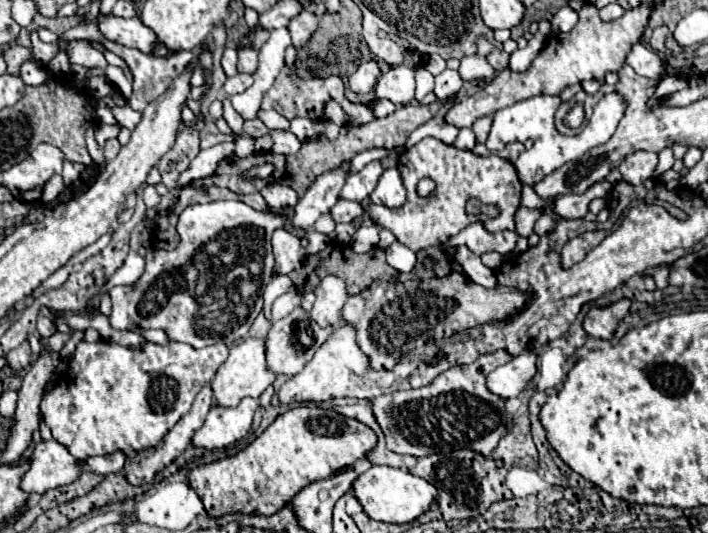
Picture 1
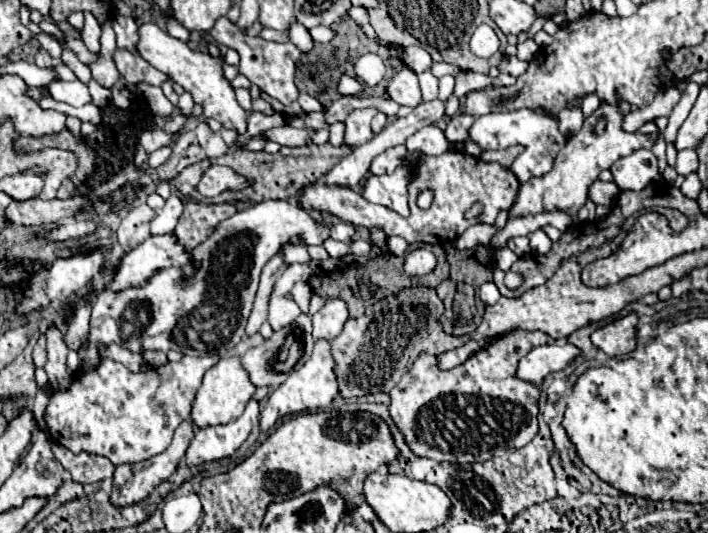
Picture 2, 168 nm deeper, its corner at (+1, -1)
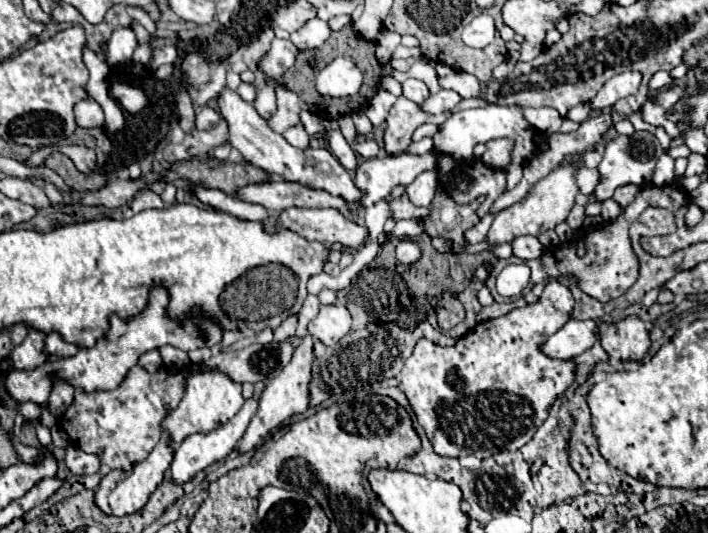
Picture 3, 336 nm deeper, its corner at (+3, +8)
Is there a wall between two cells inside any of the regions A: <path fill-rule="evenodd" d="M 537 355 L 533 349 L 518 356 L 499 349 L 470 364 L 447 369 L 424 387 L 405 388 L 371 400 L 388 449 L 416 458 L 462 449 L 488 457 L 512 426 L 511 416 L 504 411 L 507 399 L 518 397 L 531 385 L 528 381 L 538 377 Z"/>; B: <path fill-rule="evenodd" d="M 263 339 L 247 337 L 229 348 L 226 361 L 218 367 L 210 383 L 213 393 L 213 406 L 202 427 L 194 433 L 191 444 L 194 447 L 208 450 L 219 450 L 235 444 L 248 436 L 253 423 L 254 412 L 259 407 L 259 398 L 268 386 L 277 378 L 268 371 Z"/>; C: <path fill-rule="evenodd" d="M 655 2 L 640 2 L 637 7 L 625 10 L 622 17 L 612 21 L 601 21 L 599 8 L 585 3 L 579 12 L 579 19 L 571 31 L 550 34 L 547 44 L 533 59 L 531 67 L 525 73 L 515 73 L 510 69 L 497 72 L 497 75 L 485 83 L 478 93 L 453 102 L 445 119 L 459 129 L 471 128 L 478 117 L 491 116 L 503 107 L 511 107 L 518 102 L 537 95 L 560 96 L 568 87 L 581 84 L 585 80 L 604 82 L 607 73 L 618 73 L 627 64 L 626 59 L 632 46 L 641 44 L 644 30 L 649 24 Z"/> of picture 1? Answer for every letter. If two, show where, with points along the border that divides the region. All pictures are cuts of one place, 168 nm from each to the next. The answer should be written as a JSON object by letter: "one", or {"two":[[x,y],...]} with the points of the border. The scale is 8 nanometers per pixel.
{"A":{"two":[[513,356],[509,361],[499,364],[494,368],[486,378],[487,388],[506,400]]},"B":{"two":[[258,398],[246,396],[232,407],[214,404]]},"C":"one"}

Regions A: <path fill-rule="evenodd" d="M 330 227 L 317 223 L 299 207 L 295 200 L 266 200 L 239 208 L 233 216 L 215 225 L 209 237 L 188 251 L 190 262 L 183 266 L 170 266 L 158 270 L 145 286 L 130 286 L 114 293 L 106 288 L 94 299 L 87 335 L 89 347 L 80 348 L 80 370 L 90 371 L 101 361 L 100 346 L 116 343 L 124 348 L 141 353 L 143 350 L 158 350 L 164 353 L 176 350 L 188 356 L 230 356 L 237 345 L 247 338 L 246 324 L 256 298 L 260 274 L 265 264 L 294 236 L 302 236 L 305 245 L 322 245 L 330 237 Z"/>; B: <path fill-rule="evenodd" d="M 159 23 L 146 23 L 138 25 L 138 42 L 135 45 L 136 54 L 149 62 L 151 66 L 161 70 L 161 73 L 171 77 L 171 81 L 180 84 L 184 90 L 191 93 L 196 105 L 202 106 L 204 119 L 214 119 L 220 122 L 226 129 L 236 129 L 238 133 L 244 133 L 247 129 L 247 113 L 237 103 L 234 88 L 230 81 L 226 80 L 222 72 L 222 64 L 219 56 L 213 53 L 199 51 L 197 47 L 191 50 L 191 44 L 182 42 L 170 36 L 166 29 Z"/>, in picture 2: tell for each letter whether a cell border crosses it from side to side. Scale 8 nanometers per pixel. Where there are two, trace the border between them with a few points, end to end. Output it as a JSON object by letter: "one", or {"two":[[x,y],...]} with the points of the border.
{"A":"one","B":"one"}

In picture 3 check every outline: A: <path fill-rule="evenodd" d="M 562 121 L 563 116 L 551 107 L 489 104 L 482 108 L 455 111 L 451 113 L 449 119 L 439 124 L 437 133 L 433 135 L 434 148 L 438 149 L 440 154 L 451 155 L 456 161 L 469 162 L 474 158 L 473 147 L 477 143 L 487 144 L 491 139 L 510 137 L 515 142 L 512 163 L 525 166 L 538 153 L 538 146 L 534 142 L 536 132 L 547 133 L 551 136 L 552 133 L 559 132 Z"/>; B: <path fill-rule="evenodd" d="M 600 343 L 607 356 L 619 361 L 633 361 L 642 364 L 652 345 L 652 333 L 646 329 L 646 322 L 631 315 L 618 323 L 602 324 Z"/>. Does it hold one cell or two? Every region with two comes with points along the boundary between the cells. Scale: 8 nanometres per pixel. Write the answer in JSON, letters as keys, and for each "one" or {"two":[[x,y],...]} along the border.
{"A":{"two":[[519,106],[518,109],[522,116],[536,131]]},"B":"one"}

